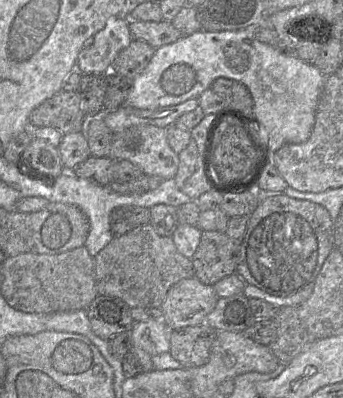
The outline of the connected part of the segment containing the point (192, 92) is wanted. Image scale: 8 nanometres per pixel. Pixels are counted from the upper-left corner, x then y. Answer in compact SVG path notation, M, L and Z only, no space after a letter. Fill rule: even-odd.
M248 26L239 30L199 30L156 48L145 69L133 78L123 105L149 109L179 104L198 97L217 78L230 78L241 82L250 90L253 113L266 128L271 152L285 144L305 142L314 126L325 74L314 64L301 60L295 54L257 40L255 28L256 26Z

